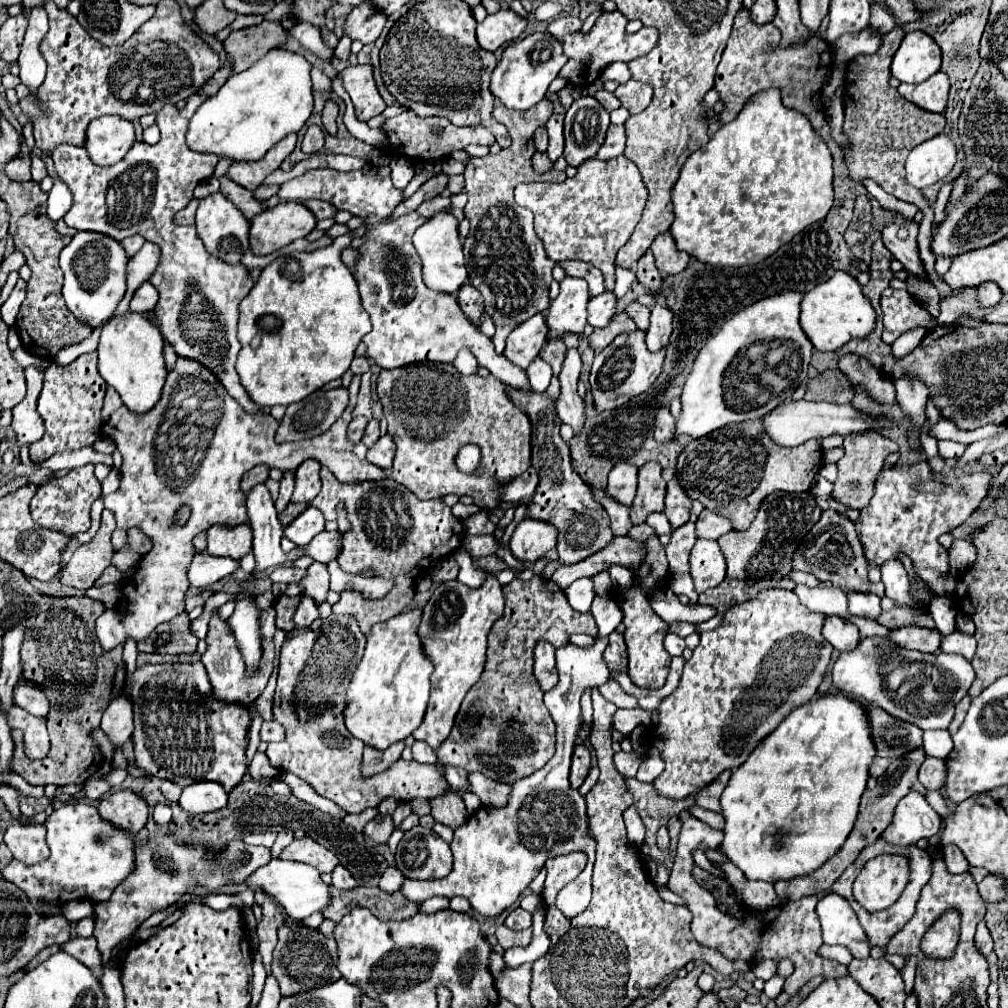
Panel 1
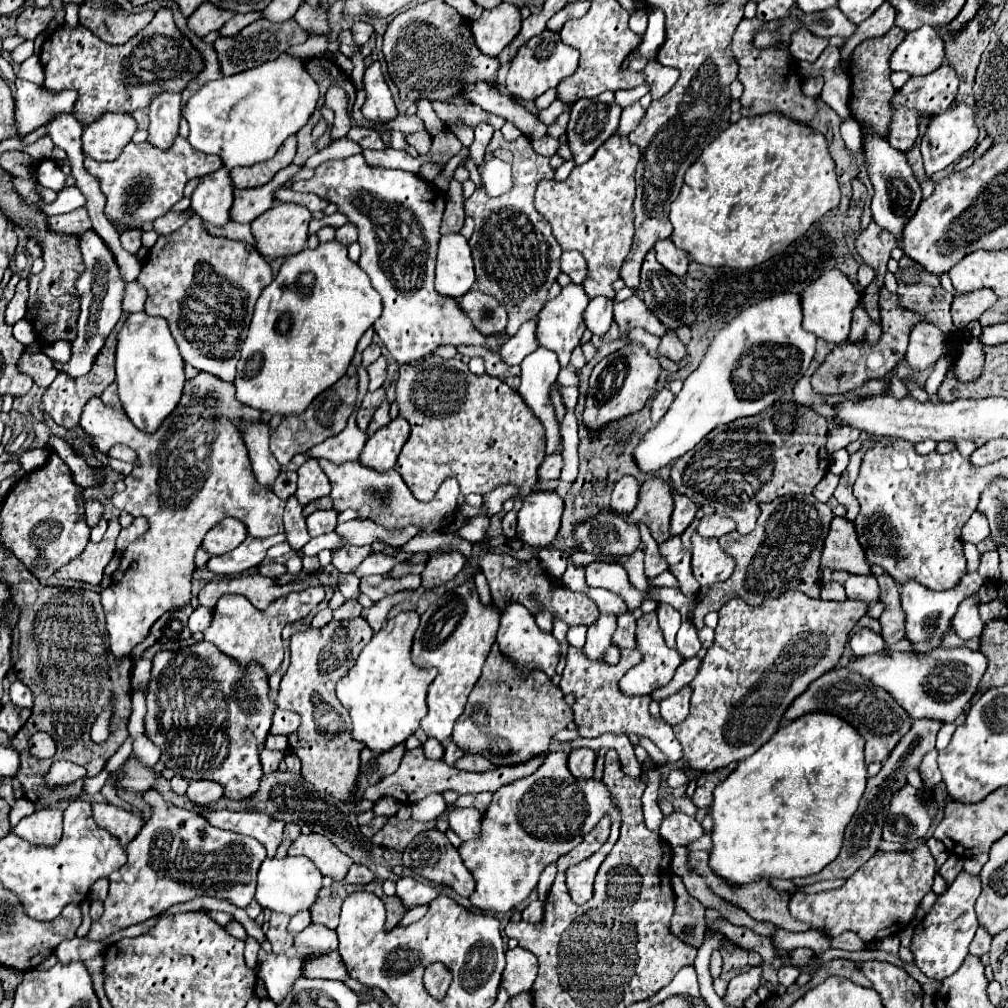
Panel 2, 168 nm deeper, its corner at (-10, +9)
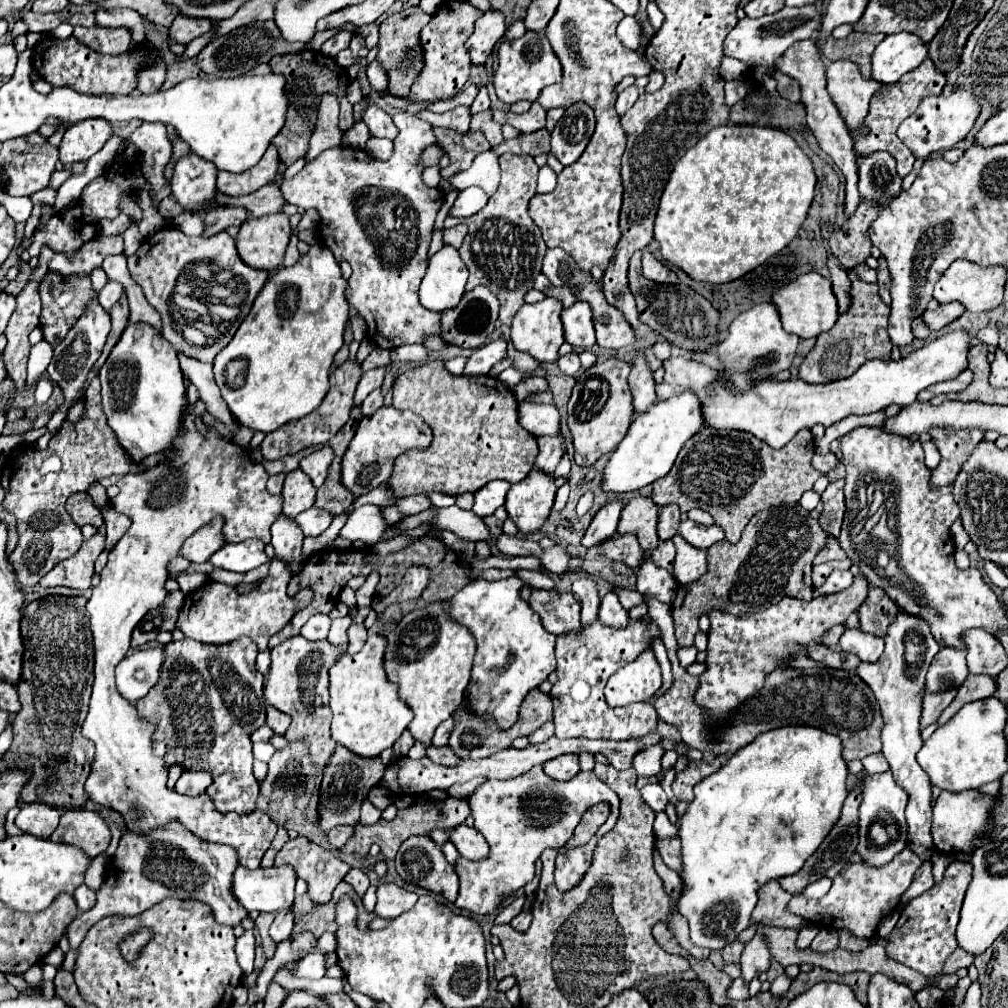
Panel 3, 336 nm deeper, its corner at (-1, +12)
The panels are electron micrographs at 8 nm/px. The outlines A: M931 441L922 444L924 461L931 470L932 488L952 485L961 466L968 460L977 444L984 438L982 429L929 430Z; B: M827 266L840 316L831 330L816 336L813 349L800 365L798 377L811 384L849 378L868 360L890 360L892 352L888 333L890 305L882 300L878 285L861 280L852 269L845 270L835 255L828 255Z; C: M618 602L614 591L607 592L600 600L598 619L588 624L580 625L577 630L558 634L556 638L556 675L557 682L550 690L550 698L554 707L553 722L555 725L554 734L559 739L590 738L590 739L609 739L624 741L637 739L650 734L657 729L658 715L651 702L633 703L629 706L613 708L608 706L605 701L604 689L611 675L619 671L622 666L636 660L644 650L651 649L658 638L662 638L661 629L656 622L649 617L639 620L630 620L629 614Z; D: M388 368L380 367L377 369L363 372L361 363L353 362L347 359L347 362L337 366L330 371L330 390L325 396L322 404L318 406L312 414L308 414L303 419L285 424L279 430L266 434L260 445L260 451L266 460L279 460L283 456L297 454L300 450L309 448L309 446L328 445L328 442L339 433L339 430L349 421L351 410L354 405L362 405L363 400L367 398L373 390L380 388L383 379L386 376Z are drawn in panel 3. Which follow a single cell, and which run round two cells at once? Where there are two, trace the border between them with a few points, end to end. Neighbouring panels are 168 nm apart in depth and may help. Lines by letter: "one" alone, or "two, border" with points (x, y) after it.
A: two, border (932, 440), (932, 443), (939, 452), (940, 460), (931, 470)
B: two, border (846, 270), (850, 301), (848, 308), (840, 313)
C: two, border (597, 619), (609, 626), (623, 626), (630, 621)
D: two, border (364, 372), (356, 383), (353, 394), (354, 404)

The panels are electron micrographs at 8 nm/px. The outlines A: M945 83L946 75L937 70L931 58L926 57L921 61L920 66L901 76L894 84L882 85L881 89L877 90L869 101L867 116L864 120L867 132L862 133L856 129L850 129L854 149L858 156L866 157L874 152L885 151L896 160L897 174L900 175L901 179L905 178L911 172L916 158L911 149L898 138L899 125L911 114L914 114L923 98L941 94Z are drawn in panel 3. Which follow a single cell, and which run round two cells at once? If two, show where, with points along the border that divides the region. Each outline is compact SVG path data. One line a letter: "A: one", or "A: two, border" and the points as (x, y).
A: one

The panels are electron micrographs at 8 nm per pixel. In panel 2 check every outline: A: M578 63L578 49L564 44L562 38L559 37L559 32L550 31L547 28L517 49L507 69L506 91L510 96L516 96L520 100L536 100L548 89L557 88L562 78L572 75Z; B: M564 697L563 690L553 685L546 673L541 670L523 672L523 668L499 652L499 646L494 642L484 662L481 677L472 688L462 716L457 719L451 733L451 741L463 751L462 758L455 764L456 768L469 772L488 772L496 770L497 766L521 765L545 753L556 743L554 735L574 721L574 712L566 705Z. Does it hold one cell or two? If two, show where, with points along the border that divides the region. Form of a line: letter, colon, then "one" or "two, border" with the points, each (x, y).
A: one
B: two, border (463, 754), (481, 754), (496, 766)

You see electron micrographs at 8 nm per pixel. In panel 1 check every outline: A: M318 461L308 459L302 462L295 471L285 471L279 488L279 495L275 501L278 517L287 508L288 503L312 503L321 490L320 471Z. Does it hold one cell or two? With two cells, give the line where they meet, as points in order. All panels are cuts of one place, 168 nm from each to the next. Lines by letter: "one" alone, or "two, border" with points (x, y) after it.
A: two, border (295, 471), (294, 486), (290, 496), (291, 502)

